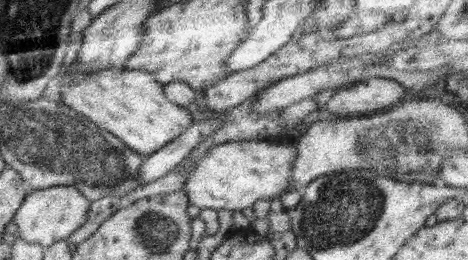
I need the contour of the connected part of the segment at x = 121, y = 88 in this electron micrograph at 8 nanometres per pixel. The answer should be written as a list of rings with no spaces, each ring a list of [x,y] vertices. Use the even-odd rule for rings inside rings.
[[[67,45],[59,70],[58,100],[67,107],[82,113],[91,121],[110,131],[126,143],[134,152],[147,157],[167,145],[193,121],[185,106],[171,103],[164,94],[164,84],[155,81],[152,73],[143,70],[125,70],[123,67],[108,67],[101,71],[72,76],[80,45]]]

